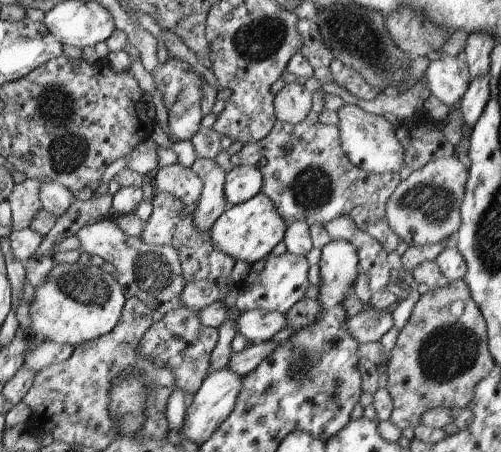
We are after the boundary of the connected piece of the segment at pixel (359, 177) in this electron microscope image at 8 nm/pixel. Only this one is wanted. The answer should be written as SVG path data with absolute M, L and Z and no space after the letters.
M305 118L297 125L289 125L283 121L275 120L271 131L256 142L243 144L237 153L231 155L232 166L249 166L258 169L262 175L261 193L271 200L275 211L283 219L285 225L291 225L294 221L304 221L308 226L318 223L325 225L332 219L341 215L350 216L359 231L370 235L381 249L388 254L397 247L399 239L389 229L384 216L384 206L392 191L400 182L397 171L387 174L369 174L346 159L345 153L339 143L338 126L323 125L321 122L311 123Z

